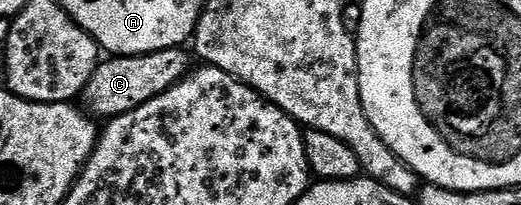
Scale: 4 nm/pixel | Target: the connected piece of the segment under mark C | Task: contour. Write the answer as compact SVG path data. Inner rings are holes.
M169 47L147 55L103 58L99 62L96 73L92 73L92 81L88 81L86 86L85 110L102 121L109 121L118 115L134 111L140 105L152 101L152 97L160 97L160 93L164 93L172 85L180 82L191 70L190 59L192 60L191 52L182 47Z

